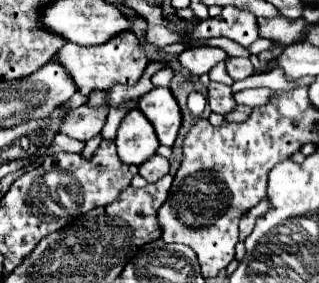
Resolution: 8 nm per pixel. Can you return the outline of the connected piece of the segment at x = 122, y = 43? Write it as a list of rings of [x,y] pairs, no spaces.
[[[124,31],[116,35],[116,39],[110,39],[108,43],[104,43],[104,47],[80,47],[80,45],[66,43],[60,49],[60,55],[56,55],[56,61],[68,67],[68,73],[72,75],[82,95],[90,95],[92,91],[106,91],[118,83],[136,85],[148,65],[146,53],[142,51],[142,45],[132,31]]]

